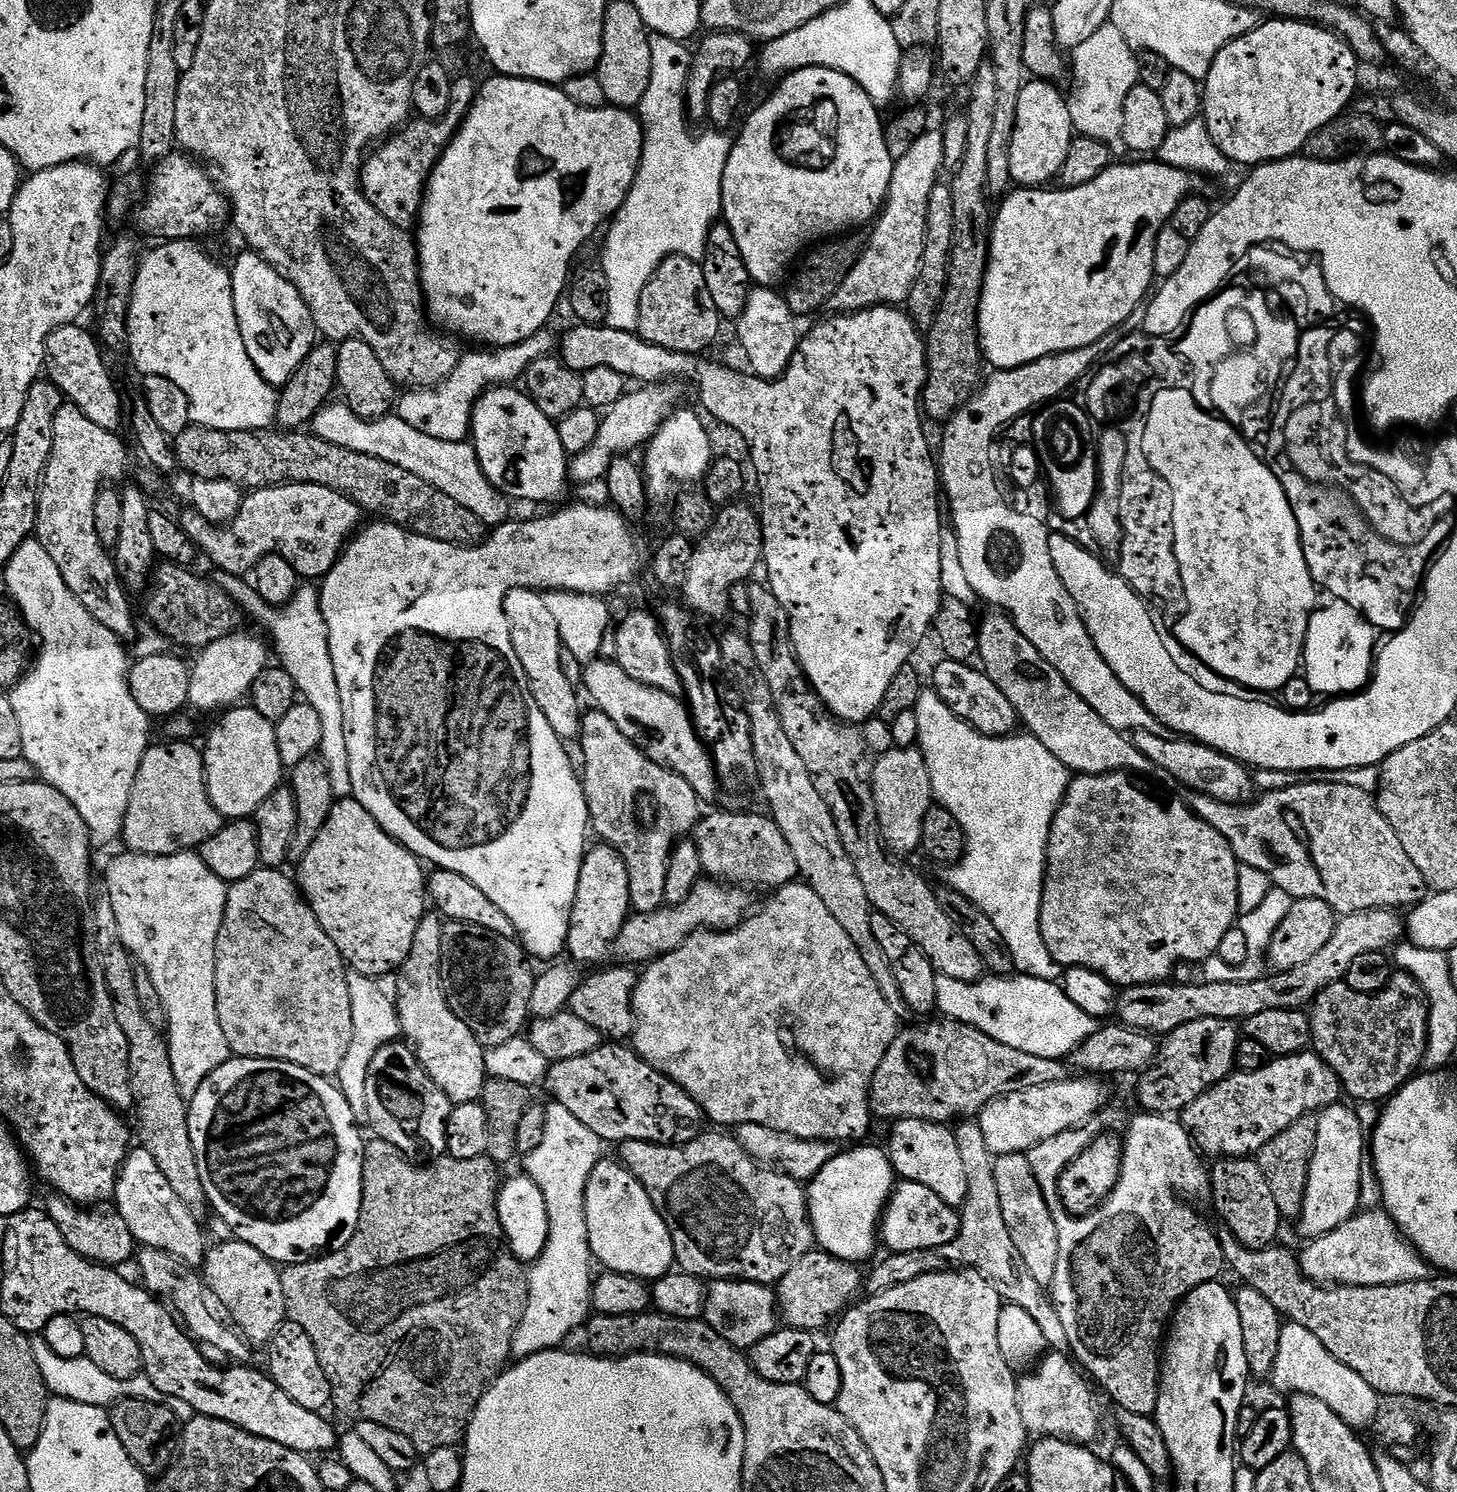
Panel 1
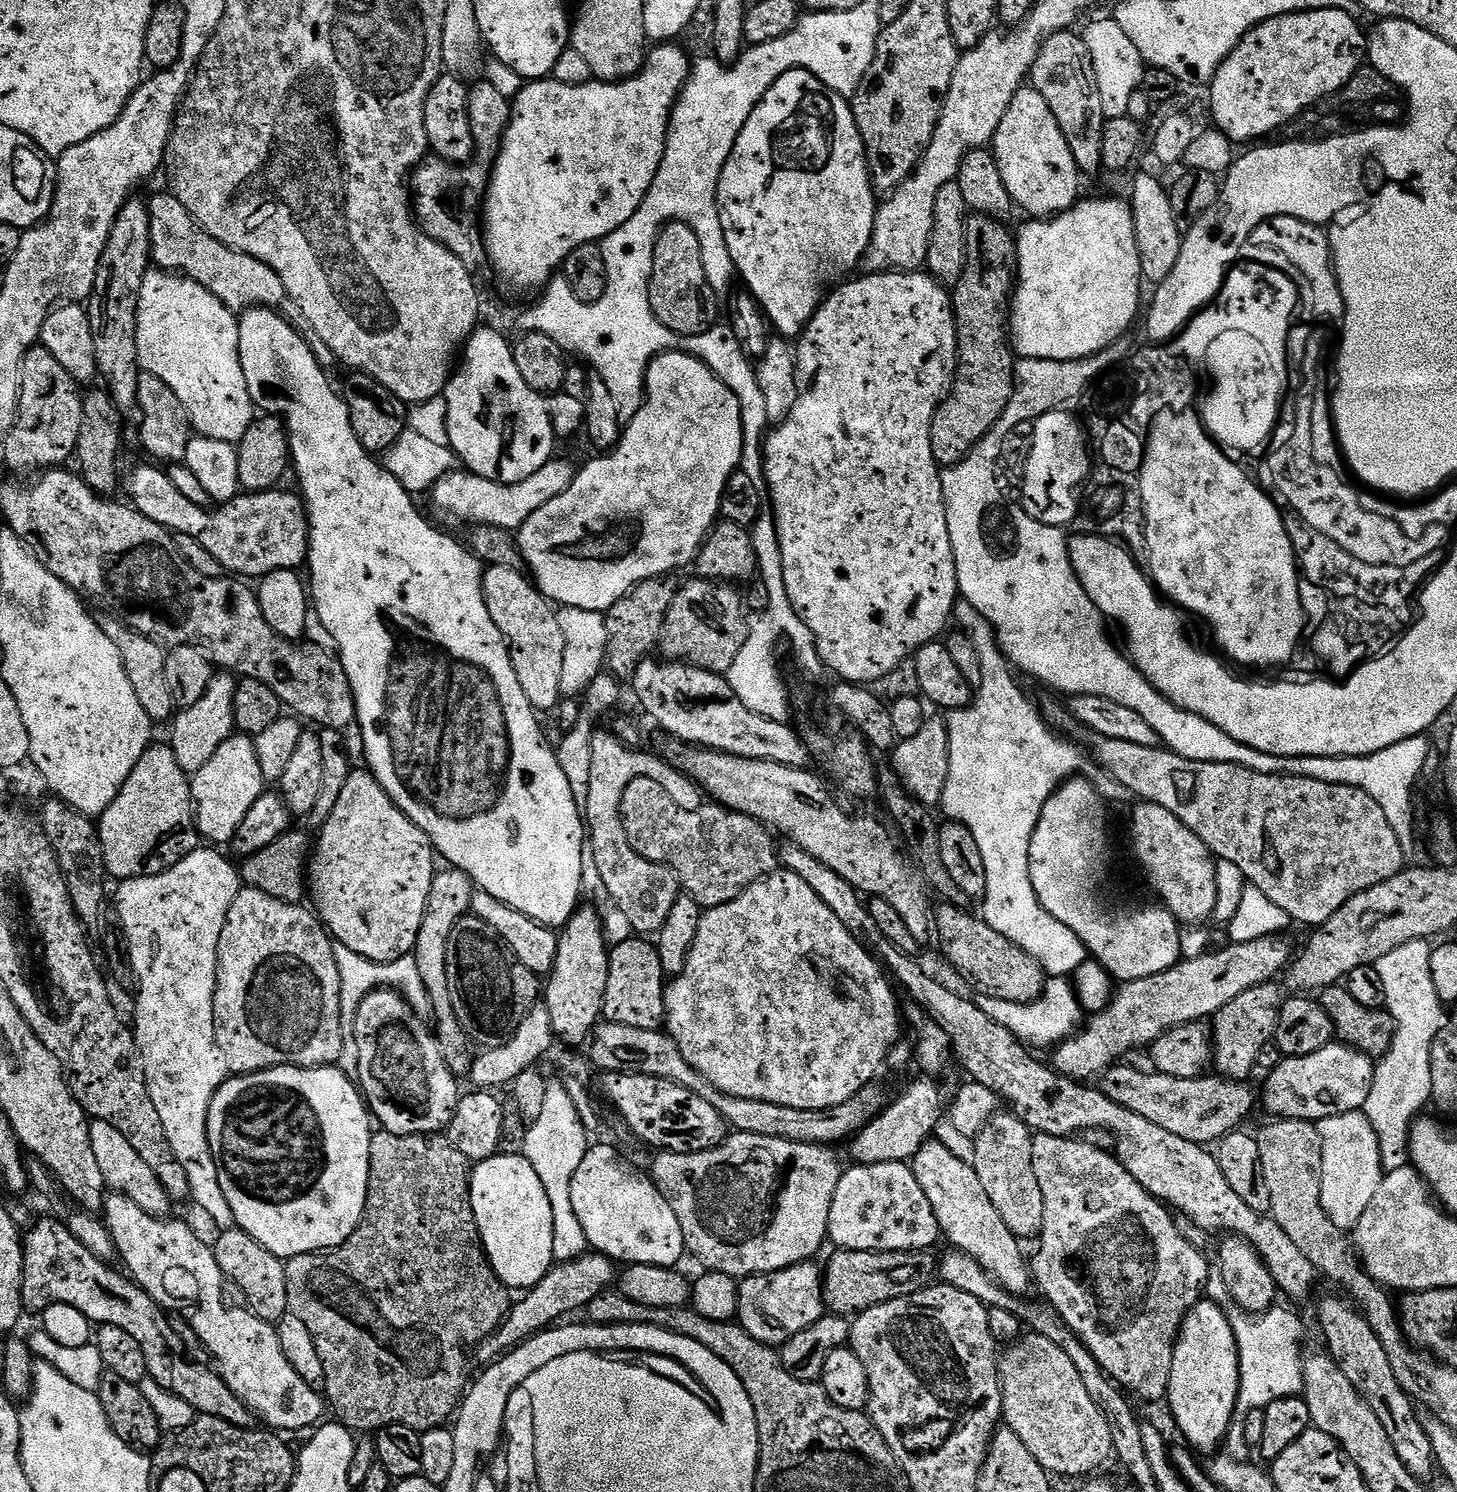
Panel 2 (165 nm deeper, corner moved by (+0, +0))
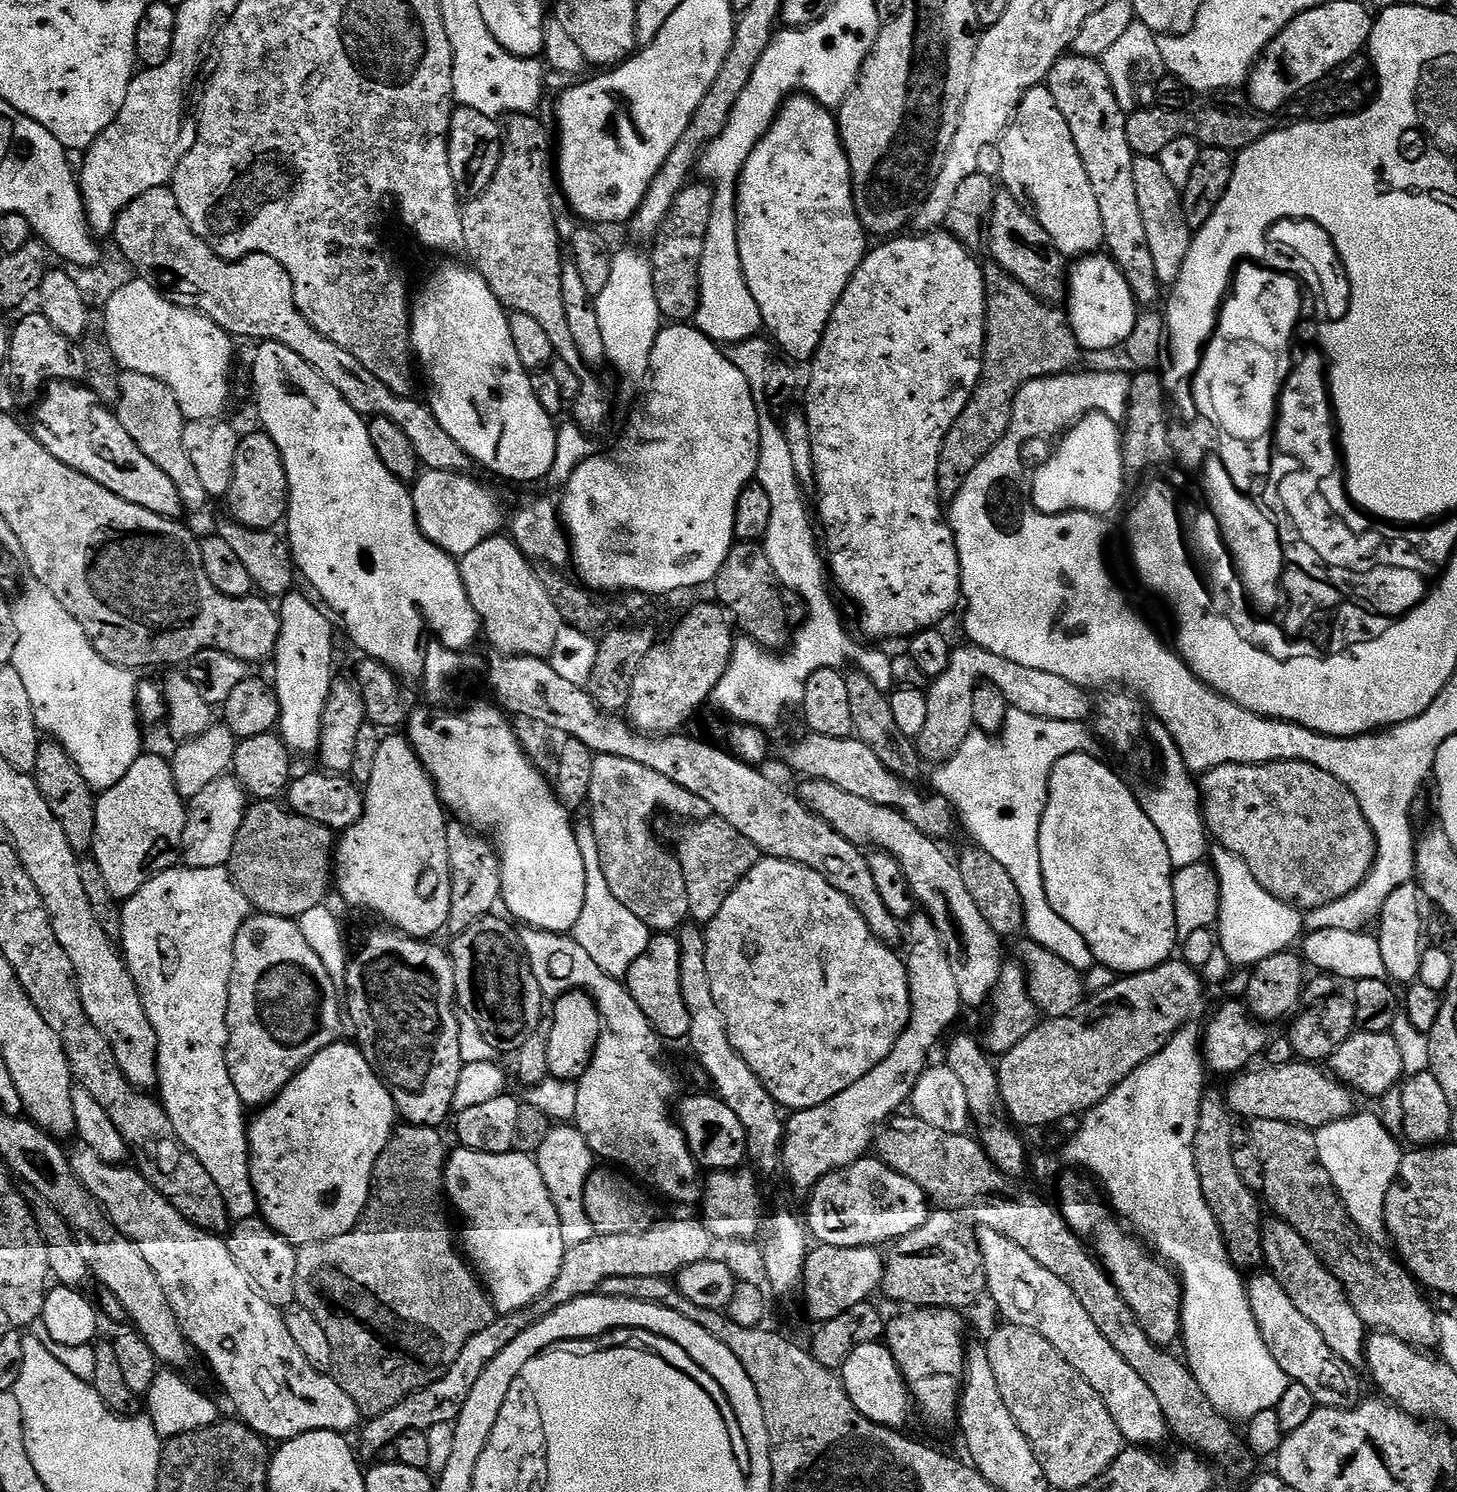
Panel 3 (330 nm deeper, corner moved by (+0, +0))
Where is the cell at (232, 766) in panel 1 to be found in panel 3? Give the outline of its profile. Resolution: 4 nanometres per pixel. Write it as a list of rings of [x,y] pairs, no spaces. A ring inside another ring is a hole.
[[[231,775],[210,782],[202,794],[191,797],[187,805],[188,821],[180,839],[182,860],[190,868],[223,868],[232,857],[232,847],[244,821],[246,793]]]

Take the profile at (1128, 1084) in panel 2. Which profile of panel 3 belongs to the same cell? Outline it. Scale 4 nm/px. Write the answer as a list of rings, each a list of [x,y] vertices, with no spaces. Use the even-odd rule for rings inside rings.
[[[1293,1062],[1290,1066],[1282,1066],[1281,1068],[1273,1068],[1271,1066],[1263,1066],[1257,1072],[1253,1070],[1245,1071],[1243,1074],[1237,1075],[1231,1081],[1232,1084],[1226,1089],[1226,1101],[1233,1117],[1240,1118],[1245,1116],[1248,1122],[1253,1120],[1277,1120],[1278,1122],[1290,1122],[1297,1124],[1299,1128],[1307,1128],[1315,1130],[1326,1126],[1330,1122],[1338,1122],[1353,1115],[1357,1111],[1357,1097],[1354,1095],[1348,1085],[1343,1084],[1341,1080],[1337,1080],[1331,1071],[1322,1069],[1312,1062]]]

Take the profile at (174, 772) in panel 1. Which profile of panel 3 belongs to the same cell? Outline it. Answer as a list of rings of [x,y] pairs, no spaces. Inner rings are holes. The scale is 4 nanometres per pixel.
[[[141,754],[134,766],[126,770],[126,778],[122,778],[122,782],[99,793],[90,852],[106,882],[106,890],[117,902],[129,900],[134,894],[138,894],[138,890],[142,890],[142,886],[146,886],[146,882],[150,882],[150,878],[177,863],[178,853],[181,851],[180,839],[184,837],[187,821],[185,801],[176,790],[176,783],[172,778],[172,765],[165,757],[163,760],[160,756]]]

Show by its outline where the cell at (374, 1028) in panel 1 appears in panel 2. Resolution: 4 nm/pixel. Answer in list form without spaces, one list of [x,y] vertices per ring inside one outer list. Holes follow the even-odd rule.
[[[333,943],[332,949],[334,950],[334,962],[338,962],[338,974],[340,975],[340,1017],[342,1018],[342,1046],[344,1047],[338,1067],[347,1076],[356,1078],[358,1077],[358,1038],[354,1034],[354,1026],[358,1022],[358,1008],[362,1006],[365,998],[380,988],[391,988],[393,992],[399,992],[404,997],[404,1001],[416,1011],[417,1016],[424,1018],[430,1012],[430,997],[422,982],[422,974],[418,974],[418,962],[415,955],[409,954],[389,964],[383,964],[382,962],[370,962],[370,958],[362,958],[362,954],[354,954],[350,946]]]

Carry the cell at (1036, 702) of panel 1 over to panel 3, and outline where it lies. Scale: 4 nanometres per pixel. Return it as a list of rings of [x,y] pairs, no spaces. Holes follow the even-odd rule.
[[[1275,760],[1269,764],[1223,764],[1203,773],[1199,777],[1198,787],[1208,836],[1219,847],[1242,858],[1246,862],[1246,866],[1250,866],[1250,874],[1254,874],[1254,878],[1258,878],[1261,886],[1270,894],[1274,894],[1274,898],[1292,905],[1297,910],[1318,908],[1326,906],[1336,899],[1345,898],[1346,894],[1350,894],[1358,886],[1362,886],[1362,882],[1368,877],[1374,866],[1376,835],[1370,822],[1366,822],[1366,814],[1362,814],[1362,806],[1358,806],[1358,798],[1354,798],[1354,794],[1350,794],[1348,787],[1342,782],[1338,782],[1338,778],[1334,778],[1334,774],[1326,774],[1326,770],[1318,770],[1318,766],[1310,766],[1310,762]]]

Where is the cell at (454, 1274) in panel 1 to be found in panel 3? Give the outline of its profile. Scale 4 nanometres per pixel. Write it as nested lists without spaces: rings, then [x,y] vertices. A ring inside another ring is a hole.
[[[400,1126],[392,1133],[386,1150],[377,1158],[372,1171],[372,1193],[368,1196],[368,1205],[360,1217],[357,1227],[351,1228],[346,1234],[335,1236],[322,1242],[299,1245],[296,1257],[298,1270],[296,1271],[296,1303],[306,1306],[314,1318],[318,1318],[318,1326],[326,1330],[326,1339],[330,1342],[330,1350],[334,1350],[334,1379],[340,1383],[342,1390],[354,1398],[354,1406],[358,1406],[361,1417],[371,1418],[378,1414],[386,1414],[390,1406],[398,1406],[404,1396],[418,1391],[419,1388],[430,1386],[445,1373],[444,1367],[453,1364],[462,1354],[462,1346],[478,1334],[478,1330],[486,1330],[490,1322],[495,1320],[498,1313],[477,1273],[470,1267],[469,1261],[458,1251],[458,1240],[452,1237],[452,1228],[448,1225],[446,1208],[446,1193],[444,1190],[444,1166],[446,1151],[441,1133],[435,1128],[421,1128],[419,1126]]]

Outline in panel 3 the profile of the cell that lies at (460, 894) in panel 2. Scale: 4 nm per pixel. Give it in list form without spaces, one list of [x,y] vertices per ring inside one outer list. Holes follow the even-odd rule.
[[[459,822],[448,825],[448,849],[452,871],[452,901],[447,931],[459,934],[474,922],[489,915],[495,909],[492,907],[501,899],[500,857],[495,847],[483,835]]]

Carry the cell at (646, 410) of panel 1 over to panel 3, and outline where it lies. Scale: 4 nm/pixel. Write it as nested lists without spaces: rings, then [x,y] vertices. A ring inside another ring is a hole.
[[[424,470],[416,477],[410,491],[420,532],[427,540],[434,542],[434,546],[449,552],[453,558],[470,554],[474,546],[497,535],[503,529],[500,528],[503,524],[505,527],[506,512],[504,516],[499,502],[472,474]]]

